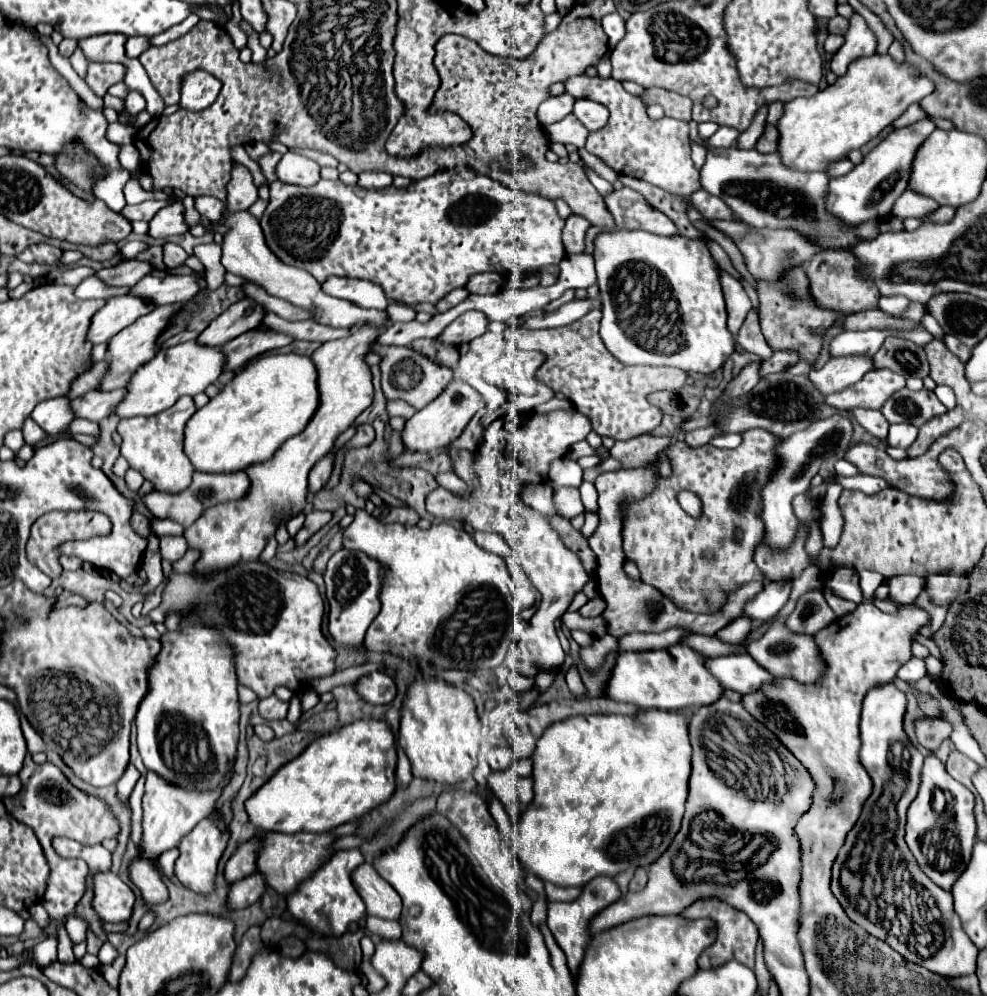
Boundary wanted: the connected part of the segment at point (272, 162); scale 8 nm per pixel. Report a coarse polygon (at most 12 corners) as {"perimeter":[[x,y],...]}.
{"perimeter":[[267,153],[257,159],[261,173],[269,183],[277,181],[281,153]]}

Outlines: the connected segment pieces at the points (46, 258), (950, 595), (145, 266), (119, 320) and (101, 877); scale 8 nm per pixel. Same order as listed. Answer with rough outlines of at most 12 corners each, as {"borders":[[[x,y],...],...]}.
{"borders":[[[35,243],[15,255],[25,263],[61,265],[61,249]],[[929,575],[925,591],[951,603],[969,589],[967,575]],[[133,259],[95,275],[113,287],[133,287],[153,271]],[[133,295],[109,299],[95,313],[89,339],[113,339],[155,307]],[[113,871],[93,879],[93,909],[113,923],[131,917],[135,893]]]}

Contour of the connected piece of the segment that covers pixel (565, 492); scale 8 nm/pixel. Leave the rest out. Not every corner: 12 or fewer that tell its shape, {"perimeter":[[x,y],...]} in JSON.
{"perimeter":[[557,487],[553,505],[557,515],[573,519],[585,511],[575,487]]}

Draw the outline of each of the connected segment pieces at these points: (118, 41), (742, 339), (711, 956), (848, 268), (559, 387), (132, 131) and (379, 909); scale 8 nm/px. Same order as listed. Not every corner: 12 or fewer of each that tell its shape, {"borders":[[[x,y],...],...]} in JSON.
{"borders":[[[125,35],[81,39],[87,61],[125,63]],[[751,309],[745,325],[735,335],[747,351],[765,359],[773,355],[759,321],[757,309]],[[717,899],[695,901],[681,915],[711,917],[717,941],[701,969],[739,961],[753,969],[755,923]],[[821,251],[805,265],[821,307],[877,307],[871,279],[849,251]],[[601,311],[527,331],[537,379],[627,441],[663,419],[647,395],[681,389],[673,367],[627,367],[599,337]],[[119,122],[109,123],[109,141],[133,144],[137,129]],[[371,865],[353,873],[369,915],[399,921],[401,897]]]}

